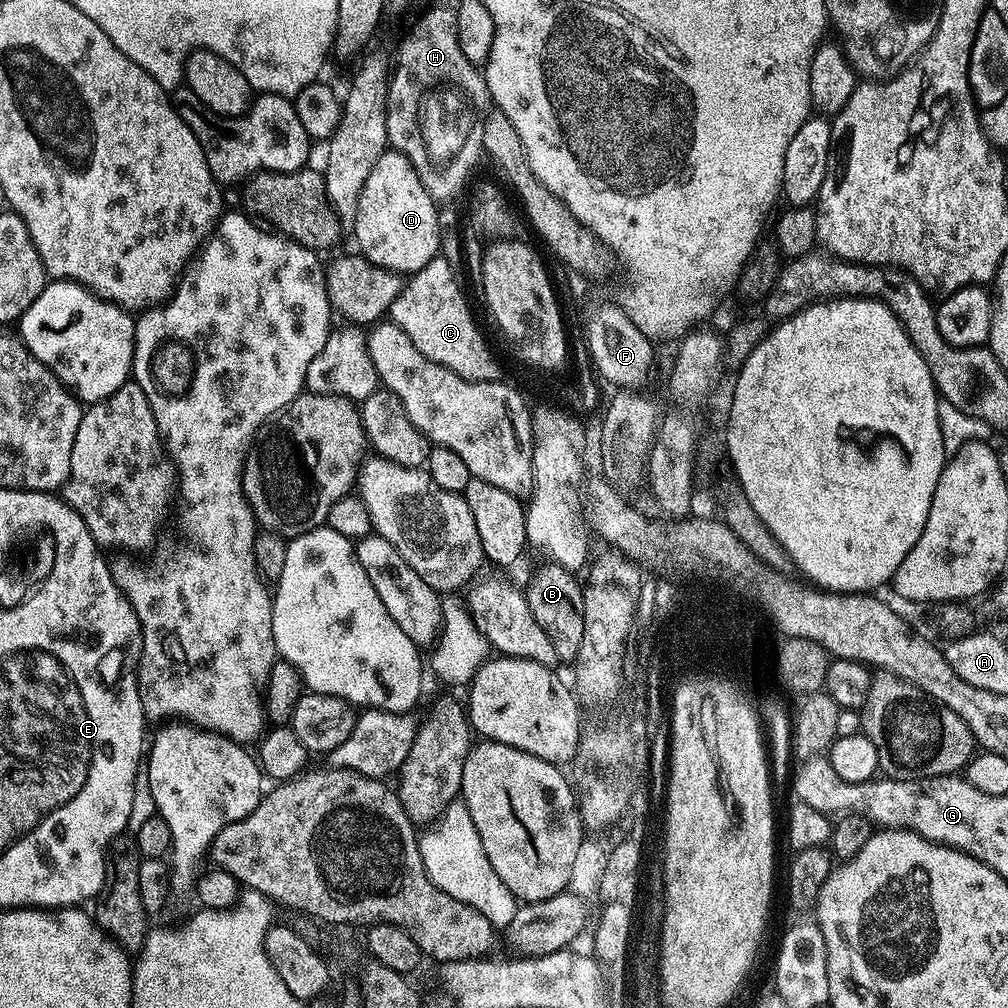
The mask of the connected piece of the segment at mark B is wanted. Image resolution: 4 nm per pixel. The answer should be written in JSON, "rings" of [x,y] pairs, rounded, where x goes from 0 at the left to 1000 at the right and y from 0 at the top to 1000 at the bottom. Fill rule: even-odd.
{"rings":[[[540,558],[536,564],[524,575],[524,583],[519,584],[522,597],[530,609],[531,616],[538,621],[550,641],[556,657],[570,656],[573,641],[577,641],[579,624],[579,584],[576,576],[571,576],[566,566],[551,558]]]}

